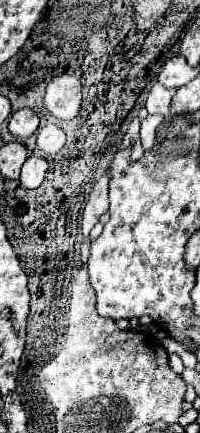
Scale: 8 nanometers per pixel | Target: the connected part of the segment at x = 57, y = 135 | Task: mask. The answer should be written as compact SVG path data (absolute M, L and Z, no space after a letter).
M47 124L37 132L37 146L47 154L57 154L61 142L65 142L65 132L55 124Z

